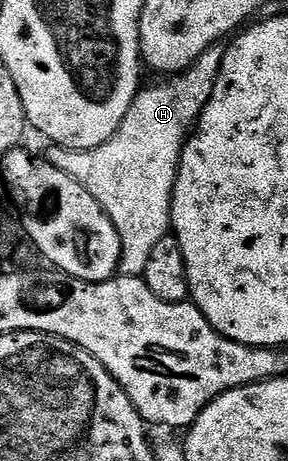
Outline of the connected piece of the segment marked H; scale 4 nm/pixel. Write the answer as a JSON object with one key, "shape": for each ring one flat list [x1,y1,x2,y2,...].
{"shape":[[223,44,211,45,186,72,161,80,161,85,145,84,105,145,93,149,67,149,55,143,47,146,47,161,82,183,114,223,122,243,119,272,125,277,143,277,154,247,169,236,180,156,214,91,224,51]]}

